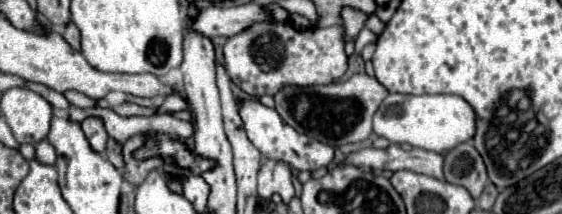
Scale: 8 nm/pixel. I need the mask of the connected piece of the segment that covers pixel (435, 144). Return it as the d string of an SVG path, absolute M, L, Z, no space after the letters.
M390 93L378 113L374 113L374 133L378 137L386 137L392 143L410 143L412 147L420 147L426 151L444 153L474 137L476 131L476 113L472 107L458 95L402 95Z

